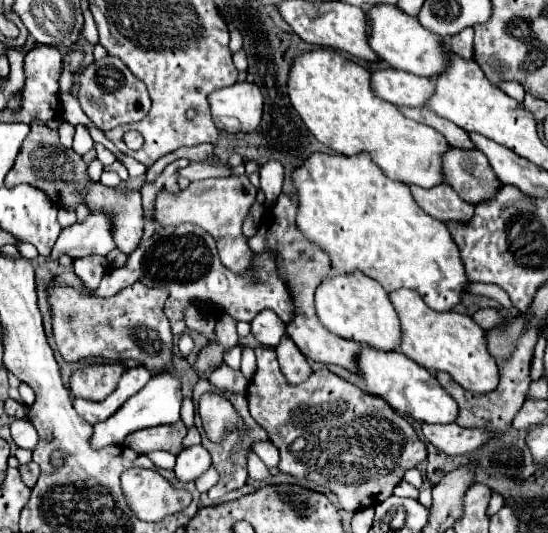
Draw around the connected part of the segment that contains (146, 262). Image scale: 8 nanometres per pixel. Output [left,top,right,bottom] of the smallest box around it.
[55,159,291,335]

